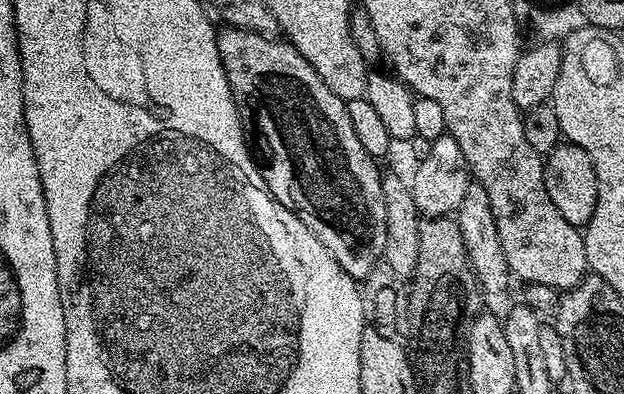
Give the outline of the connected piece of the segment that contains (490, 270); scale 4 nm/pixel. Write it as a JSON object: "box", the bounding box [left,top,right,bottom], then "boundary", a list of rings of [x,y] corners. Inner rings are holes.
{"box":[454,183,518,319],"boundary":[[[479,183],[469,184],[466,199],[462,199],[454,220],[462,231],[462,243],[466,247],[466,255],[480,284],[483,308],[493,313],[495,317],[501,319],[507,317],[510,310],[518,304],[517,282],[514,280],[510,263],[506,263],[506,251],[502,251],[502,239],[498,239],[498,223],[494,223],[490,195],[486,195],[486,191]]]}

